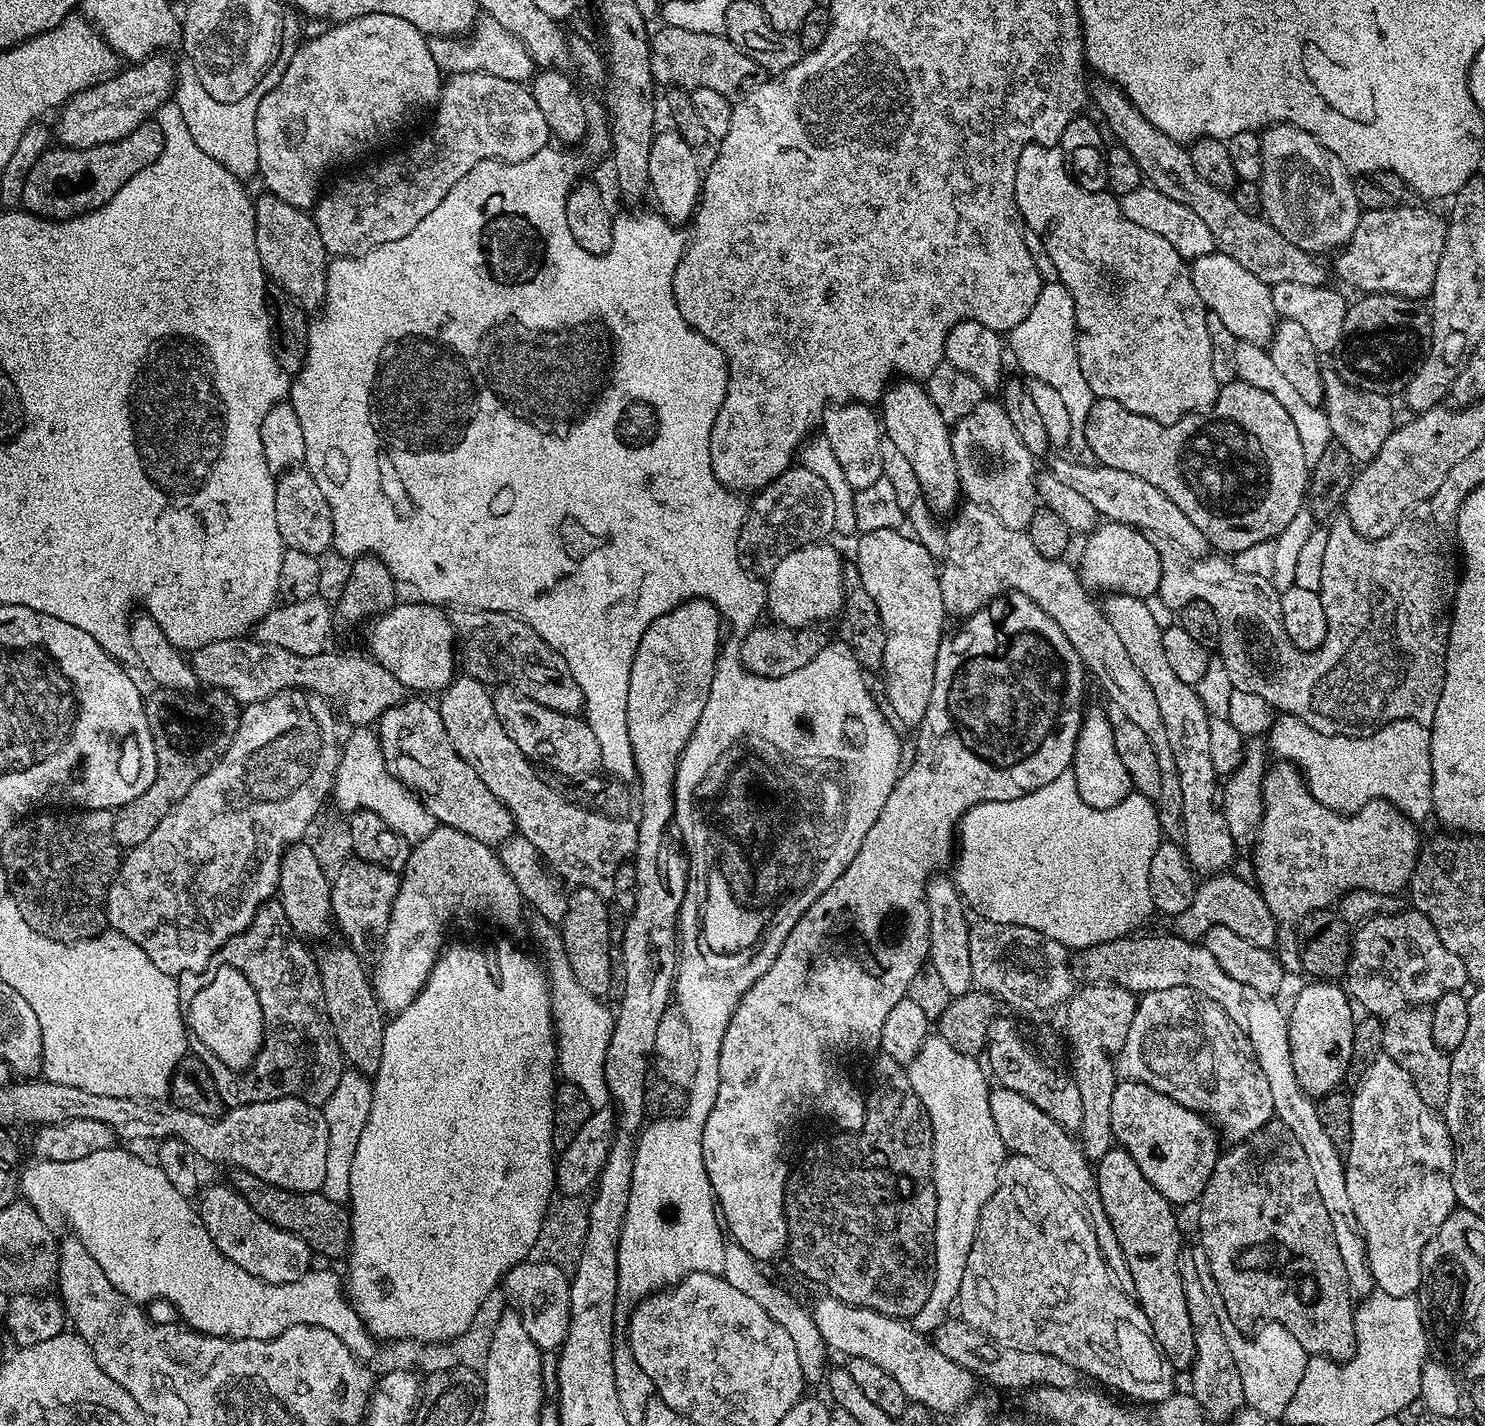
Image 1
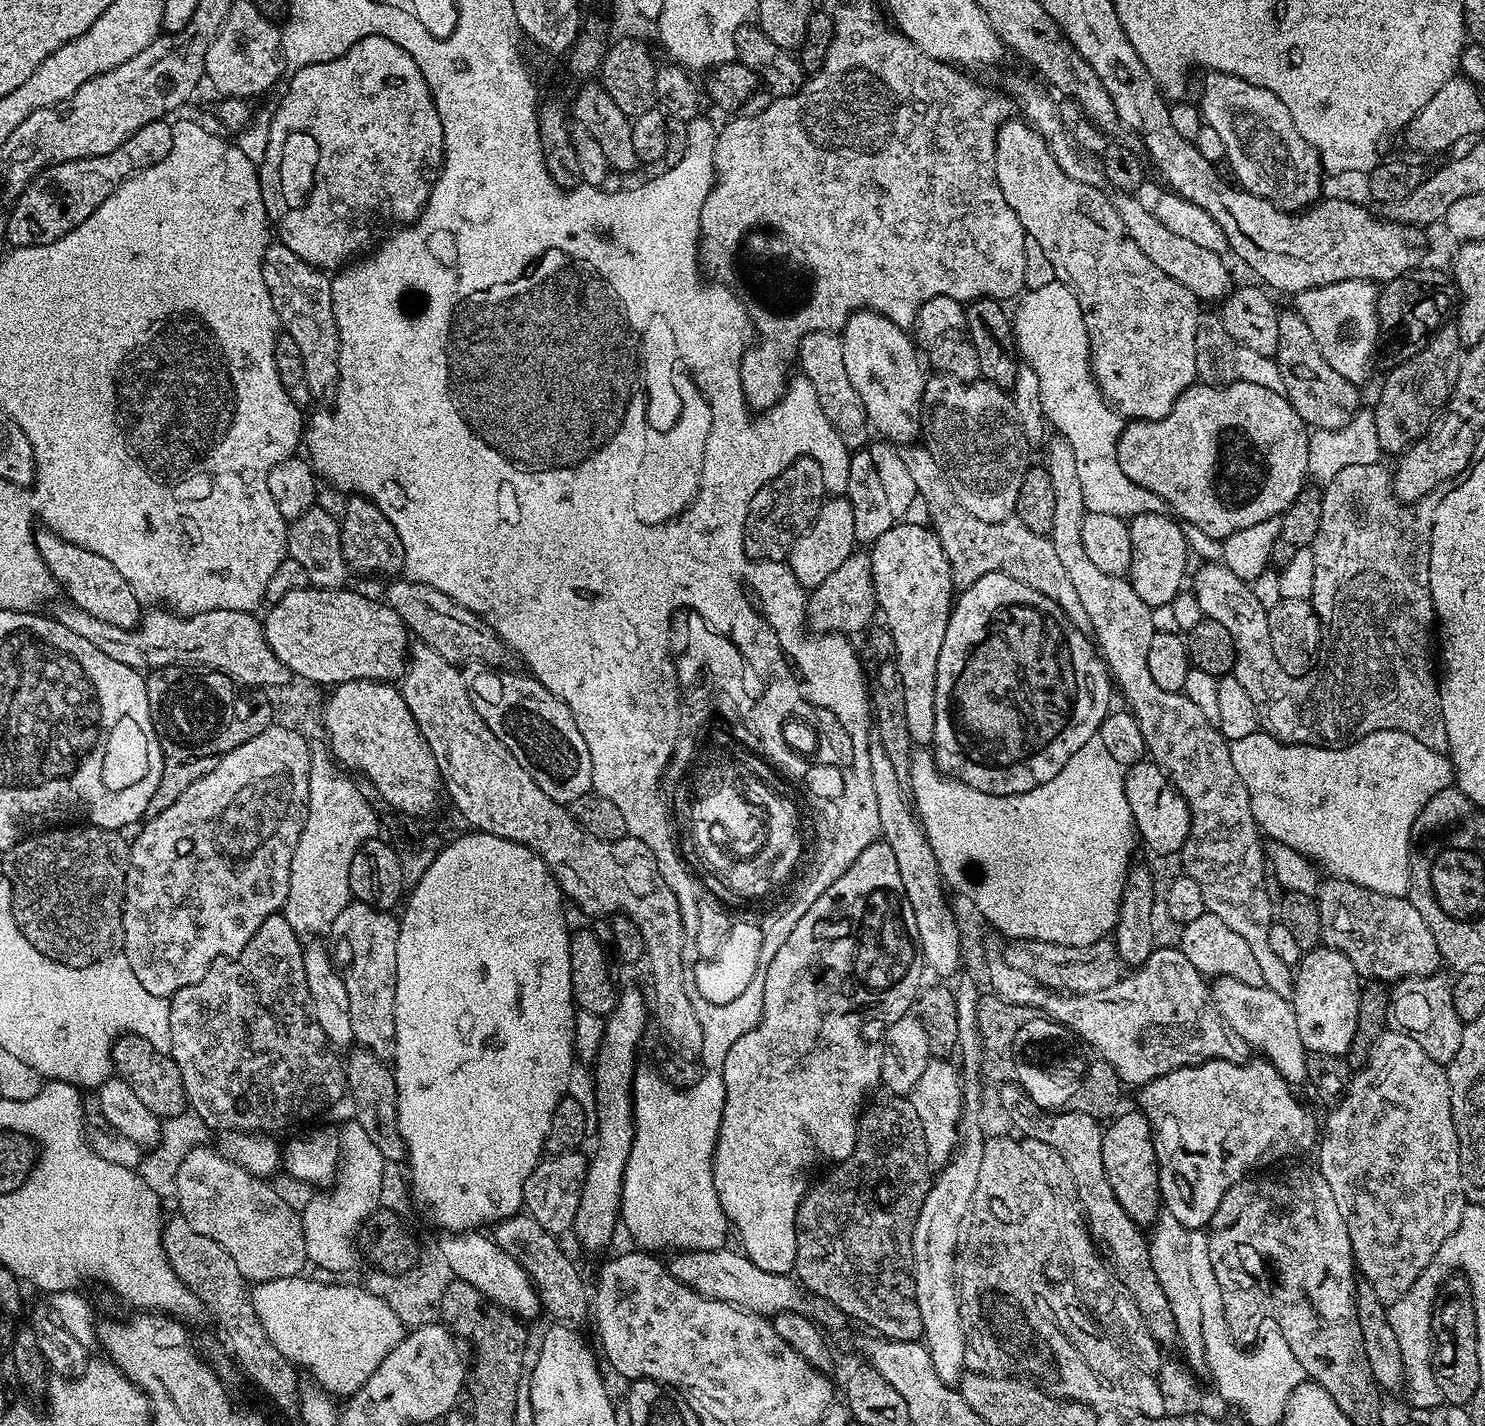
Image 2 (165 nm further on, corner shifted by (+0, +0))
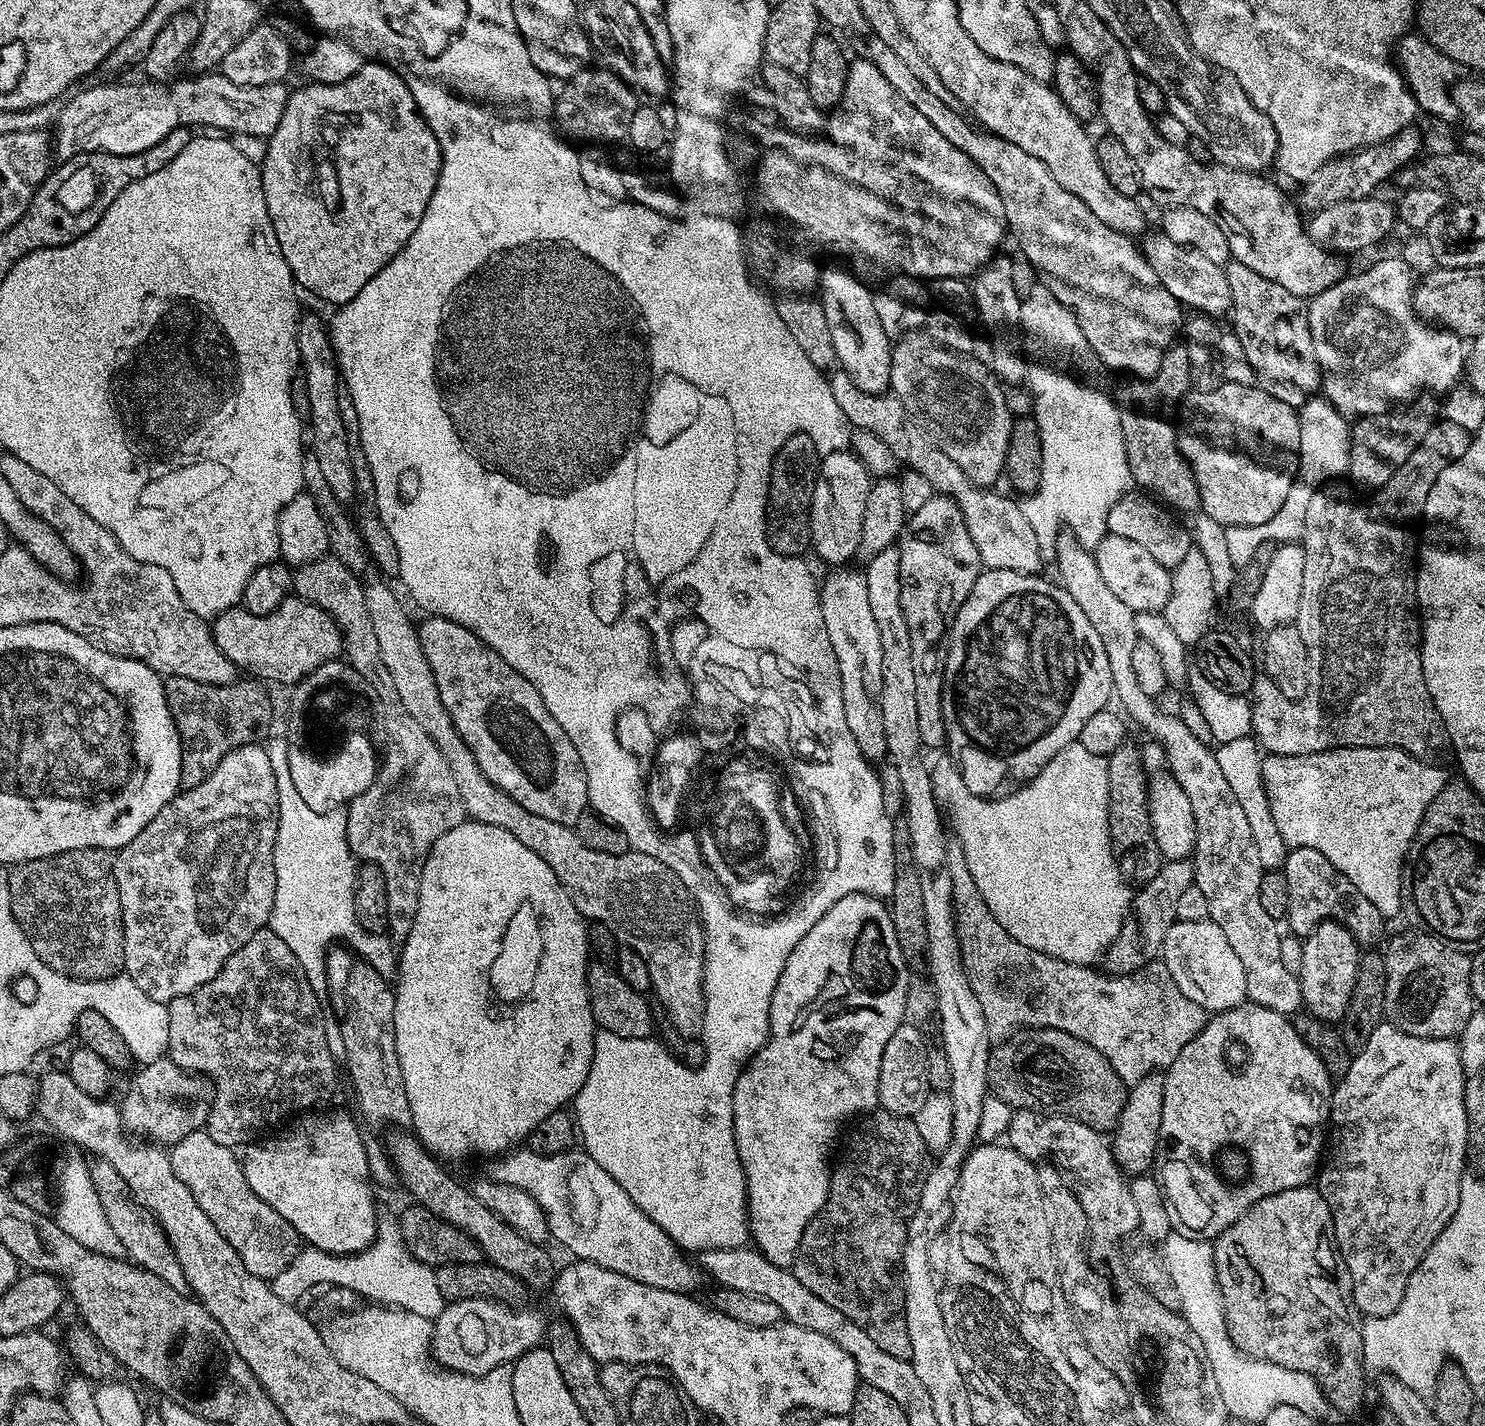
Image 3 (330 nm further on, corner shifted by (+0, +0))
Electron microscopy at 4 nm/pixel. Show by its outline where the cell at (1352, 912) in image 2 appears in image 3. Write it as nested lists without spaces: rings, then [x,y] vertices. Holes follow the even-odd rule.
[[[1313,848],[1291,849],[1284,859],[1282,871],[1286,887],[1290,890],[1286,925],[1291,935],[1303,938],[1310,935],[1323,920],[1339,920],[1346,930],[1350,930],[1357,944],[1375,945],[1372,943],[1379,938],[1382,923],[1380,911],[1357,890],[1346,874],[1332,865],[1326,854],[1318,854],[1318,850]]]

